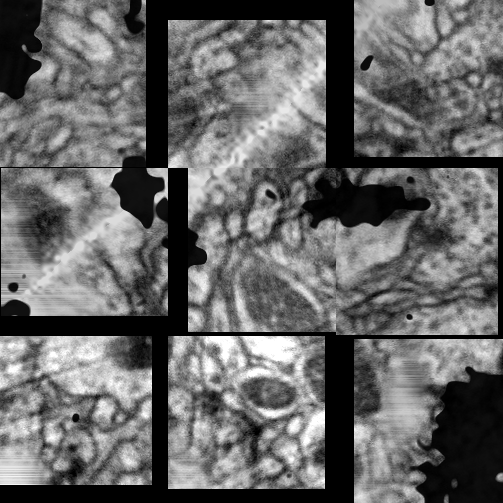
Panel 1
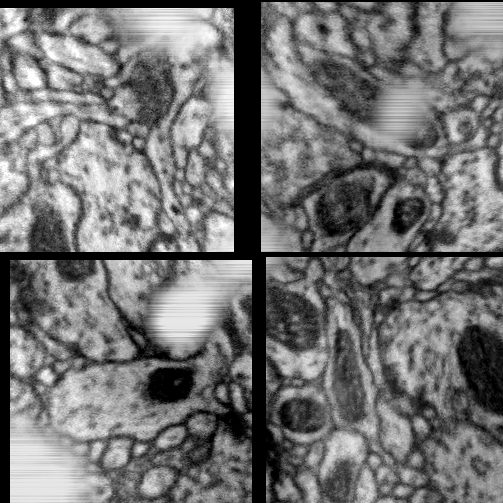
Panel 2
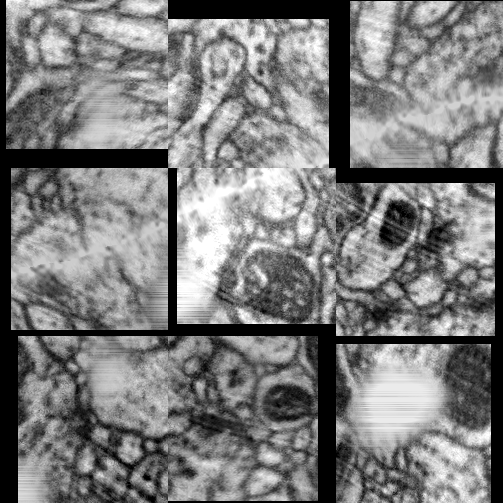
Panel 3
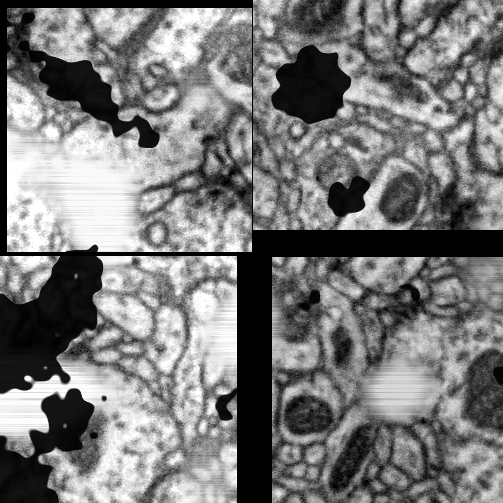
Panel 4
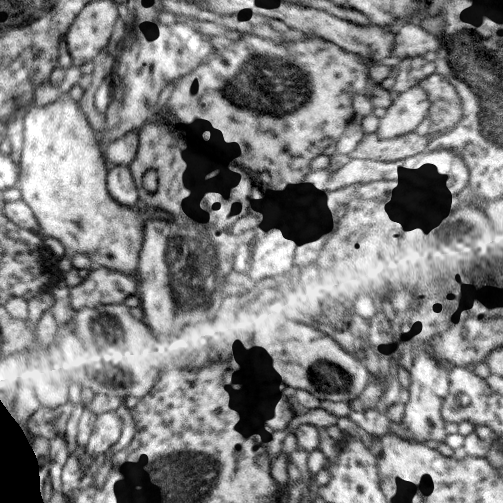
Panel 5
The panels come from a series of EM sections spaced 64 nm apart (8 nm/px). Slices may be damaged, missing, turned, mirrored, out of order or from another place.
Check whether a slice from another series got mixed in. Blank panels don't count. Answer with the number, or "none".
none

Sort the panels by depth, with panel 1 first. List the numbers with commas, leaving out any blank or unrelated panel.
1, 2, 3, 4, 5

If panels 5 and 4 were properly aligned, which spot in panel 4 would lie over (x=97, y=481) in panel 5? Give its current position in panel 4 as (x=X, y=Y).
(x=456, y=483)

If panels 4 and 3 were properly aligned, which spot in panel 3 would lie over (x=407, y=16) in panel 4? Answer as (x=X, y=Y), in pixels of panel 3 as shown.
(x=408, y=38)

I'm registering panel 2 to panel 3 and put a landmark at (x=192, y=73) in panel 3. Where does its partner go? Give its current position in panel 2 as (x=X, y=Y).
(x=159, y=63)

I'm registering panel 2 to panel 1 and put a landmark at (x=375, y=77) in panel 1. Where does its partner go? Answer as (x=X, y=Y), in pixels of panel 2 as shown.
(x=356, y=103)

